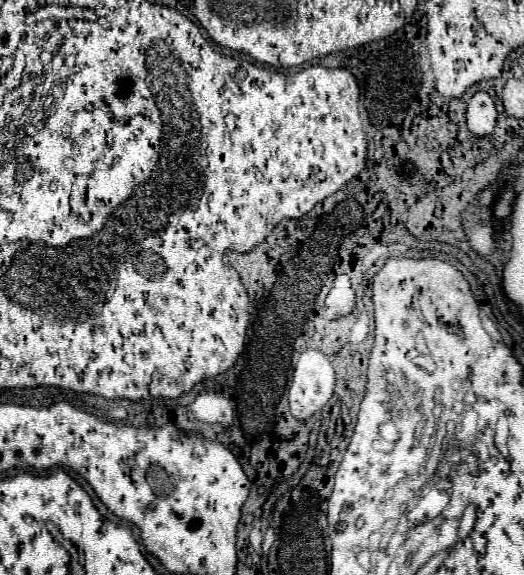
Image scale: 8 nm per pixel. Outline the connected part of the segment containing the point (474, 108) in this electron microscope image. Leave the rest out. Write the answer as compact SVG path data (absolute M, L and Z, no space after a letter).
M476 92L466 110L466 124L474 136L488 136L496 126L496 106L486 92Z

